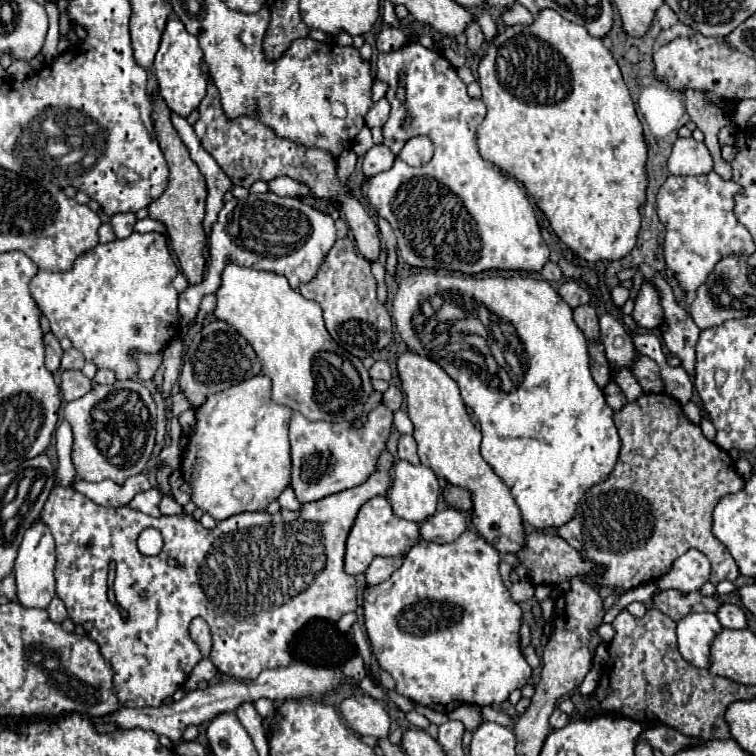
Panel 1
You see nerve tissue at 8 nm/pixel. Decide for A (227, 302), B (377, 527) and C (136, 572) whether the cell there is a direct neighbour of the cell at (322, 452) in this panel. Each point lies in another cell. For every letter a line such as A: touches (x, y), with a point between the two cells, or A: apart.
A: touches (321, 420)
B: apart
C: touches (349, 488)

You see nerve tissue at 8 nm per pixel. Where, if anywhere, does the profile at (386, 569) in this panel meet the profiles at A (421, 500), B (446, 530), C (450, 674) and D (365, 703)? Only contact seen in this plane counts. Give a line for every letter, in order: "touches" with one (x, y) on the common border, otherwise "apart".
A: apart
B: apart
C: touches (391, 573)
D: apart

